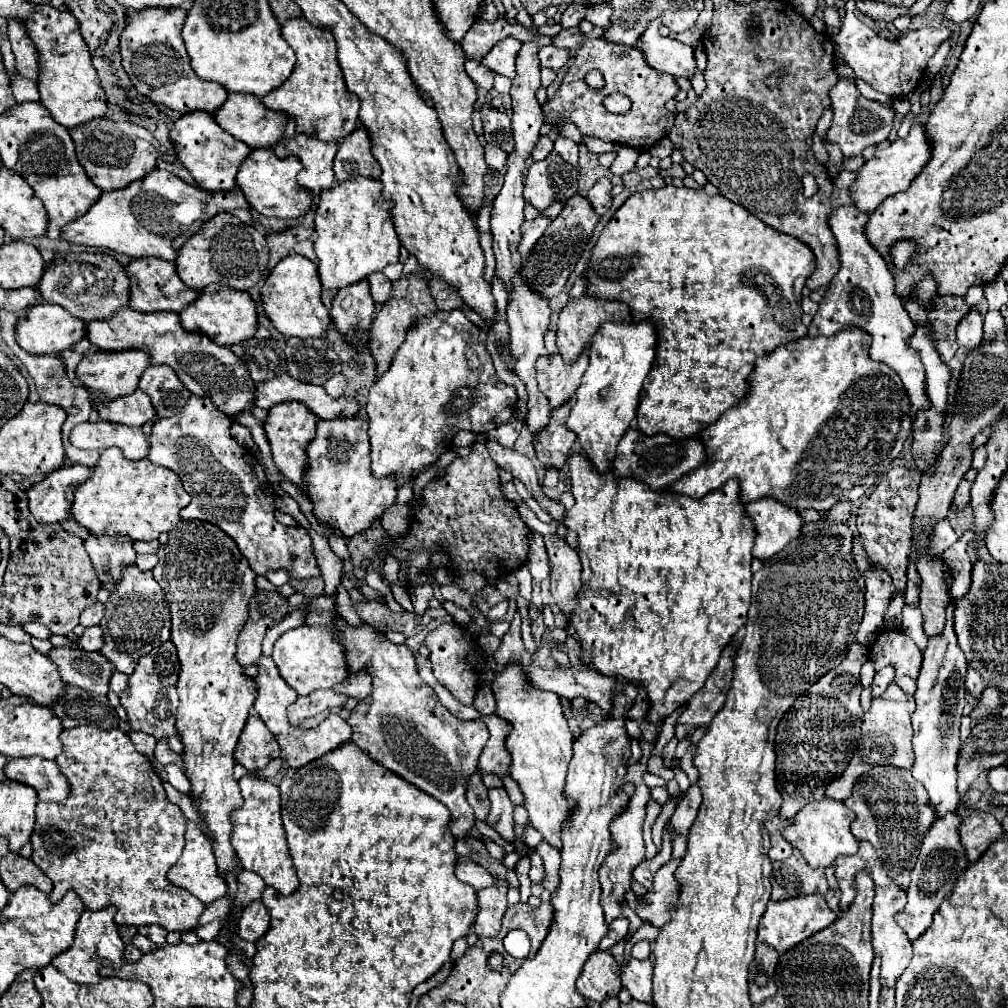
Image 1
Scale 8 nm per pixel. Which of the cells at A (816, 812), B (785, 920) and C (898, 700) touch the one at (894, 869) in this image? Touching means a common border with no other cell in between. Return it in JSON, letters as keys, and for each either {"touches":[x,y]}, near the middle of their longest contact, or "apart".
{"A":{"touches":[852,821]},"B":"apart","C":{"touches":[851,790]}}

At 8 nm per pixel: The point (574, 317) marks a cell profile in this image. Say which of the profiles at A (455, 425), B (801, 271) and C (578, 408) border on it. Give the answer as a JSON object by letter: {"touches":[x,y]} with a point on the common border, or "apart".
{"A":"apart","B":{"touches":[612,299]},"C":{"touches":[602,323]}}

